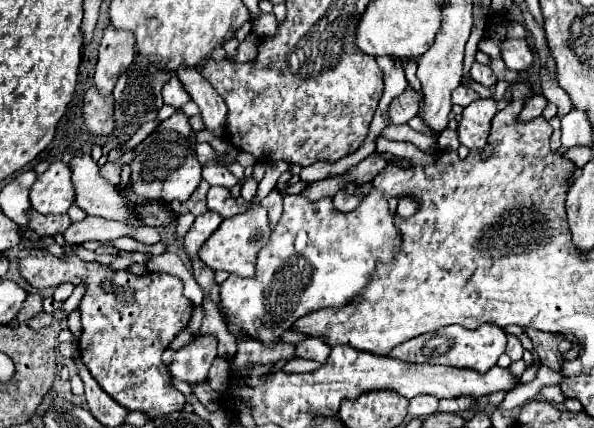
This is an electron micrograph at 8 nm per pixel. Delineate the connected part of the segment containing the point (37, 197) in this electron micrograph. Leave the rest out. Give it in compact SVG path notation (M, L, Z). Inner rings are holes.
M53 162L45 174L41 174L31 186L31 206L41 214L67 212L73 204L71 170L63 162Z

